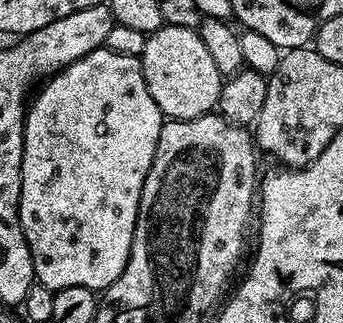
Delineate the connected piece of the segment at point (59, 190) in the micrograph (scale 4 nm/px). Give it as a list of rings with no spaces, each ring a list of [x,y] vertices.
[[[107,47],[70,63],[55,77],[47,78],[39,89],[24,114],[20,172],[20,222],[30,247],[36,281],[53,291],[66,287],[103,291],[122,275],[128,262],[142,187],[154,163],[154,151],[166,118],[146,87],[141,58],[118,55],[118,51]]]

